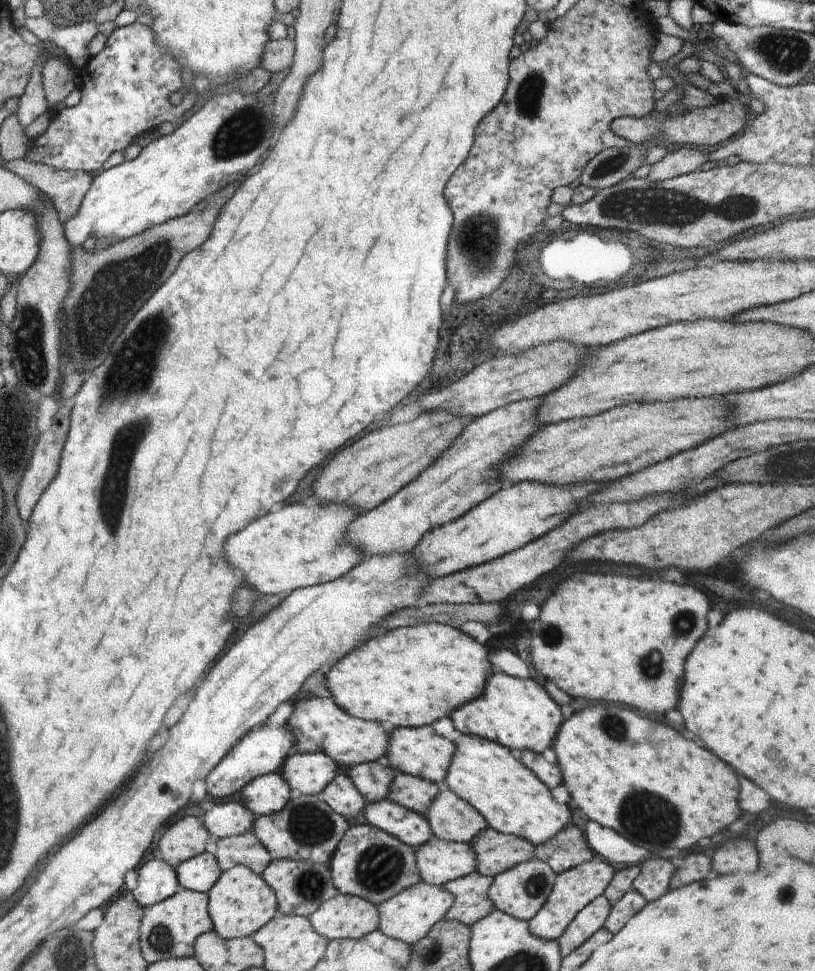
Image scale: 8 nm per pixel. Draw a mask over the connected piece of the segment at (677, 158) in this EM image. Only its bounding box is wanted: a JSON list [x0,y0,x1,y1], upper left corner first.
[647,148,708,182]

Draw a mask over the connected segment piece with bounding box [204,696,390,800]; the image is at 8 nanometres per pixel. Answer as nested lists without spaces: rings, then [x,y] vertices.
[[[308,696],[293,703],[293,713],[279,728],[267,728],[265,725],[252,729],[230,749],[230,752],[206,776],[206,796],[228,798],[240,792],[251,780],[259,776],[281,771],[288,750],[297,745],[303,753],[324,752],[338,765],[352,768],[357,764],[377,761],[386,755],[389,732],[376,721],[362,720],[346,714],[332,697],[319,698]]]

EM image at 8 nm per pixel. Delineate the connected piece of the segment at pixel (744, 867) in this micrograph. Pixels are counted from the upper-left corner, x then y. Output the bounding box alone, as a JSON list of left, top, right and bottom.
[711,838,760,875]

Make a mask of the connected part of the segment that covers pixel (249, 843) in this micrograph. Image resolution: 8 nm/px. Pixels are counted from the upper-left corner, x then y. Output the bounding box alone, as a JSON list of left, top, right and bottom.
[212,830,272,875]

